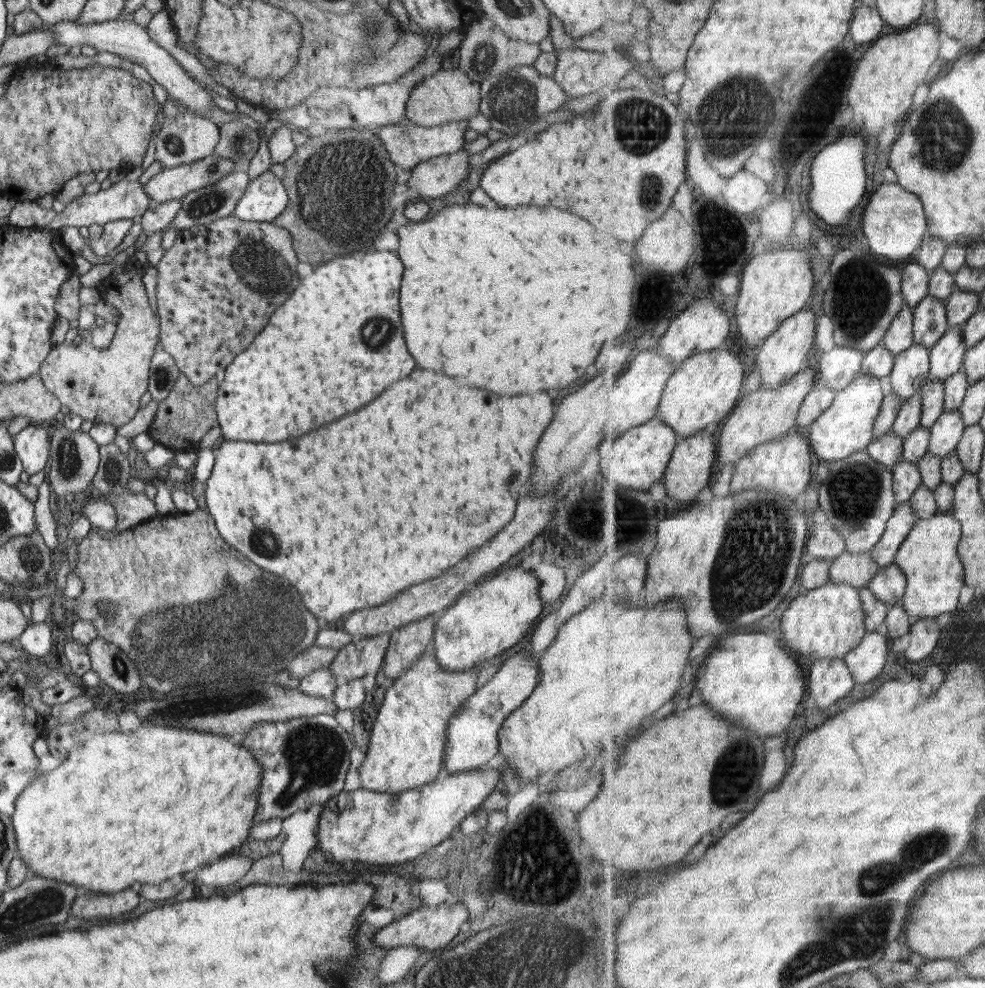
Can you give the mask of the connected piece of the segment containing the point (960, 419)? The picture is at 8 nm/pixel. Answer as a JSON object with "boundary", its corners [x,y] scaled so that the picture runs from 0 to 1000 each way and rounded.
{"boundary":[[[961,415],[946,434],[945,457],[959,463],[974,455],[983,431],[976,415]]]}

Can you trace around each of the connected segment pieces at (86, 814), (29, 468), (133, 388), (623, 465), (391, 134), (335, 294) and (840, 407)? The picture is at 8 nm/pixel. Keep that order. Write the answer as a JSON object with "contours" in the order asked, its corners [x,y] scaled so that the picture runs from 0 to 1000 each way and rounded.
{"contours":[[[[152,729],[144,730],[140,738],[132,742],[116,740],[106,743],[102,747],[89,749],[85,755],[74,757],[69,769],[63,772],[51,782],[45,782],[32,789],[32,796],[27,795],[15,811],[15,821],[11,826],[17,854],[17,864],[26,873],[30,886],[42,887],[49,891],[58,891],[67,895],[74,895],[77,899],[102,904],[124,903],[132,899],[134,893],[146,893],[146,895],[162,895],[179,885],[193,883],[205,874],[213,874],[227,867],[238,858],[242,858],[251,850],[252,840],[259,834],[257,830],[262,818],[262,806],[264,806],[263,791],[266,789],[266,776],[259,769],[257,761],[245,754],[245,750],[238,751],[235,745],[203,741],[202,739],[179,739],[180,735],[166,735],[156,733]]],[[[34,428],[13,443],[16,460],[29,481],[49,475],[53,432],[52,429]]],[[[129,270],[119,278],[108,280],[101,287],[101,298],[110,308],[120,314],[119,333],[114,346],[106,353],[97,352],[93,348],[93,337],[89,338],[79,350],[67,346],[55,349],[49,360],[43,366],[39,381],[43,389],[65,411],[69,411],[73,418],[79,419],[84,425],[91,425],[95,429],[113,429],[117,432],[124,431],[138,419],[142,413],[142,402],[151,392],[153,362],[160,353],[161,340],[163,337],[162,322],[156,320],[156,314],[150,305],[144,279],[151,273],[148,271]]],[[[672,423],[660,426],[657,429],[648,431],[631,440],[627,445],[617,445],[609,448],[606,457],[608,459],[608,476],[606,482],[613,482],[616,488],[626,488],[637,492],[639,496],[660,496],[677,484],[677,478],[687,457],[691,439],[680,431]]],[[[475,121],[459,122],[453,127],[439,129],[416,127],[392,127],[387,128],[380,134],[380,138],[389,144],[391,151],[395,154],[395,159],[399,162],[402,169],[417,173],[427,164],[438,160],[465,154],[470,147],[471,135],[475,130]]],[[[396,254],[359,257],[323,269],[311,279],[298,298],[280,314],[252,356],[238,361],[220,395],[218,415],[228,445],[270,448],[303,443],[353,417],[378,407],[396,389],[412,383],[420,372],[414,358],[404,312],[404,296],[410,269]]],[[[876,379],[861,393],[852,396],[848,408],[821,433],[819,437],[828,459],[839,466],[859,466],[866,460],[880,455],[889,443],[889,430],[898,411],[899,395],[895,382]]]]}

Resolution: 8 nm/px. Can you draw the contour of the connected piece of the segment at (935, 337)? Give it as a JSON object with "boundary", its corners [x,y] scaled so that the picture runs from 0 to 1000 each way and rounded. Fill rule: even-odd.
{"boundary":[[[942,300],[929,313],[931,346],[947,353],[965,333],[962,303]]]}

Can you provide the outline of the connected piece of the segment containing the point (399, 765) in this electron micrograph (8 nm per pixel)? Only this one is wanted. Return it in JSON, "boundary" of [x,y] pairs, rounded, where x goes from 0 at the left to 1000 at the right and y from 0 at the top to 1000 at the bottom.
{"boundary":[[[439,662],[437,665],[422,666],[422,671],[400,688],[400,692],[392,699],[389,706],[389,714],[379,732],[374,758],[363,776],[366,798],[384,803],[408,803],[417,798],[437,794],[450,783],[450,767],[454,750],[452,741],[457,726],[485,696],[482,675],[465,680],[451,679],[445,673],[443,662]]]}

